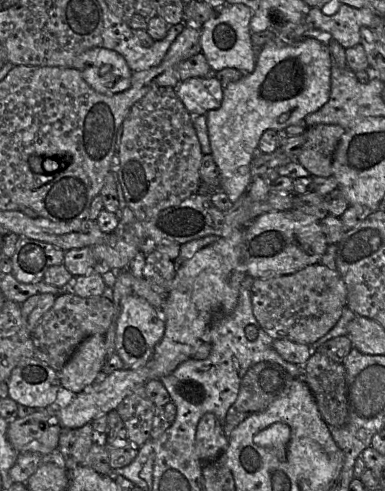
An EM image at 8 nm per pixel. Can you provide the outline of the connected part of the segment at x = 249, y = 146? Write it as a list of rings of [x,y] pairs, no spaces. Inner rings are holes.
[[[309,36],[286,46],[266,45],[255,70],[223,90],[222,105],[206,116],[208,140],[219,170],[219,190],[236,202],[252,182],[251,162],[267,129],[285,130],[319,110],[330,98],[332,55],[325,41]]]

